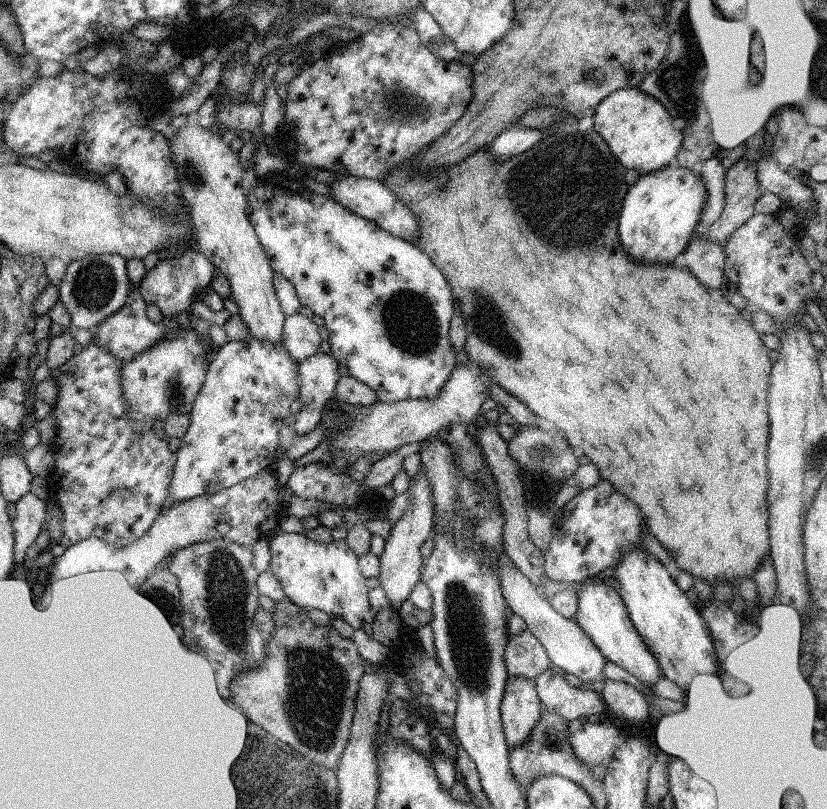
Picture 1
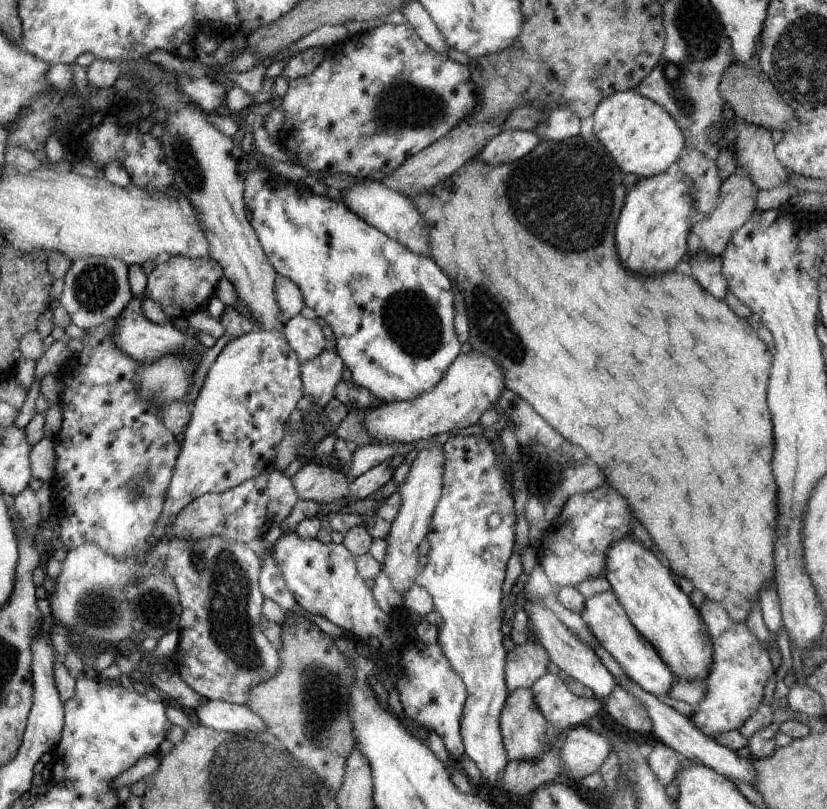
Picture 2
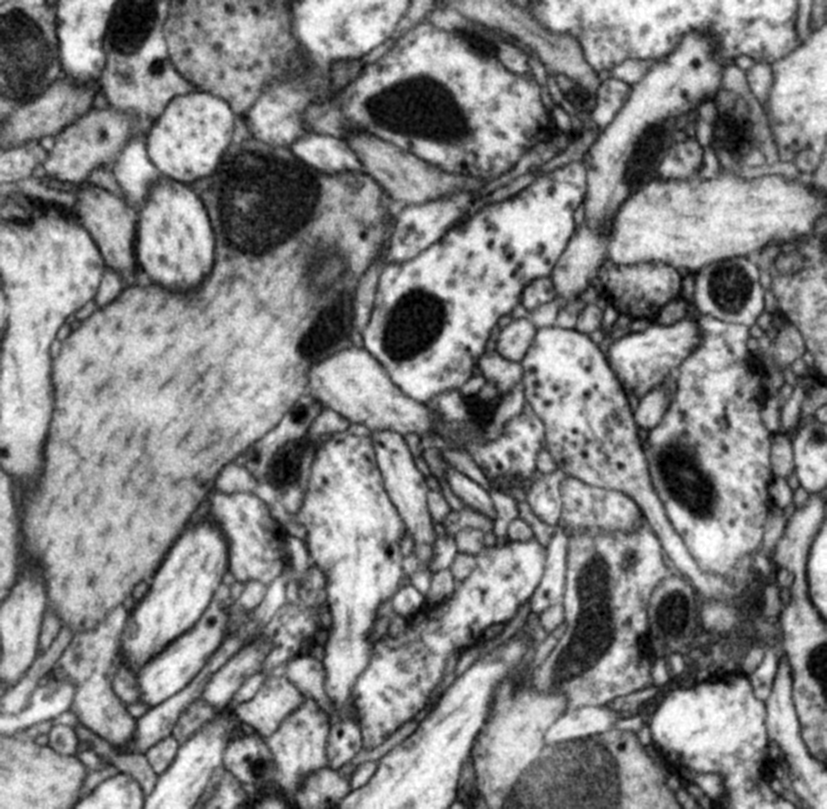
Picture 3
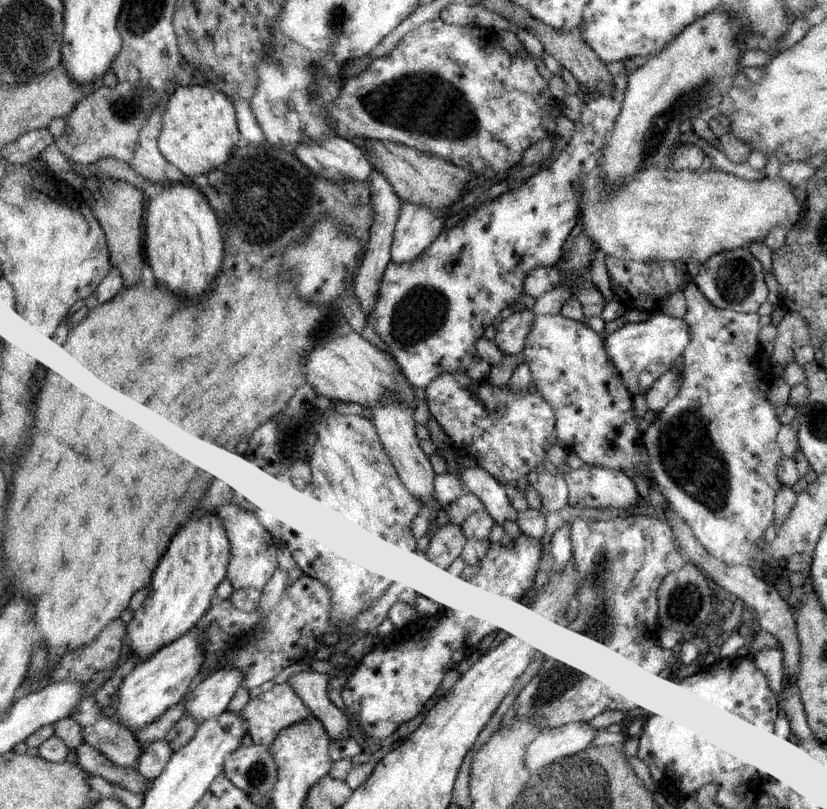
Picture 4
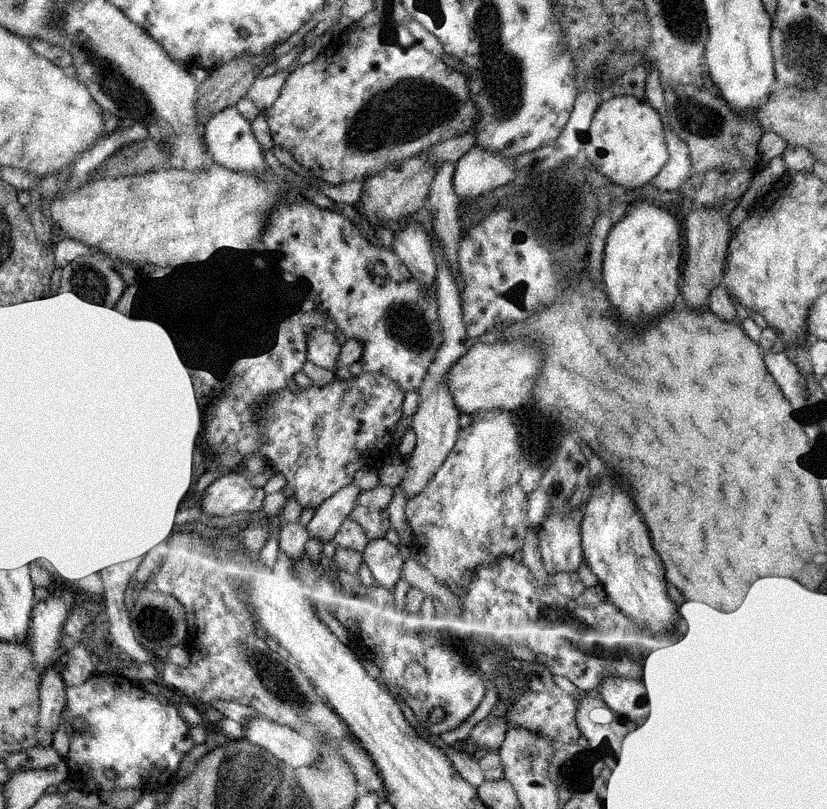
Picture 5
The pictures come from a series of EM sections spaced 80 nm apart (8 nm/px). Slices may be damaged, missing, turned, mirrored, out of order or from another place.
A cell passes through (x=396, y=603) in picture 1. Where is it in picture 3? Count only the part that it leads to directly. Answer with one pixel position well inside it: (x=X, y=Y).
(x=406, y=488)

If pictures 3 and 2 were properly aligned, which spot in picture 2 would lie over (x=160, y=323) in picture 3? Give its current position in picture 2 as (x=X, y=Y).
(x=666, y=323)

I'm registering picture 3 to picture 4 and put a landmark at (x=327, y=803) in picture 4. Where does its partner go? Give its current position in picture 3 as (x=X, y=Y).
(x=330, y=799)

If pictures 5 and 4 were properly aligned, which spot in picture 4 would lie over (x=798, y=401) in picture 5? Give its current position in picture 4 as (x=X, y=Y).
(x=18, y=408)

